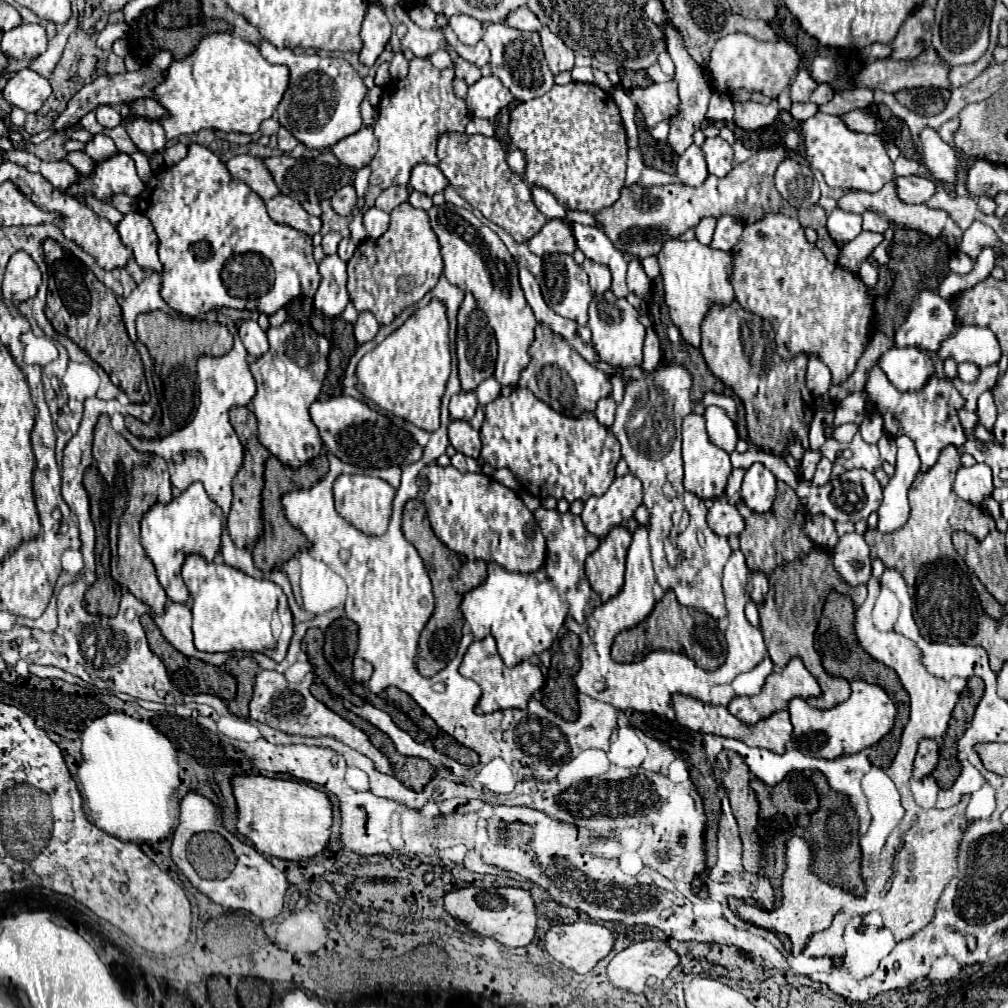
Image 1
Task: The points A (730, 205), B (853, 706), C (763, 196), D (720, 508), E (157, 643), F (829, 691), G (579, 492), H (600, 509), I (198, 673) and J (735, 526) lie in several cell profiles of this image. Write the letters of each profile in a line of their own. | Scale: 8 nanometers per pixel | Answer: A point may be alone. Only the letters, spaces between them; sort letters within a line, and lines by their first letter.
A C
B
D J
E I
F
G
H

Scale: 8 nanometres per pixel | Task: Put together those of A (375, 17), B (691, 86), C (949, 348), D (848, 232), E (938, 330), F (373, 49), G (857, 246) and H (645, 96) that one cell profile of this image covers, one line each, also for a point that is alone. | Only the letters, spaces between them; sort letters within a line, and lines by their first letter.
A F
B
C
D
E
G
H

